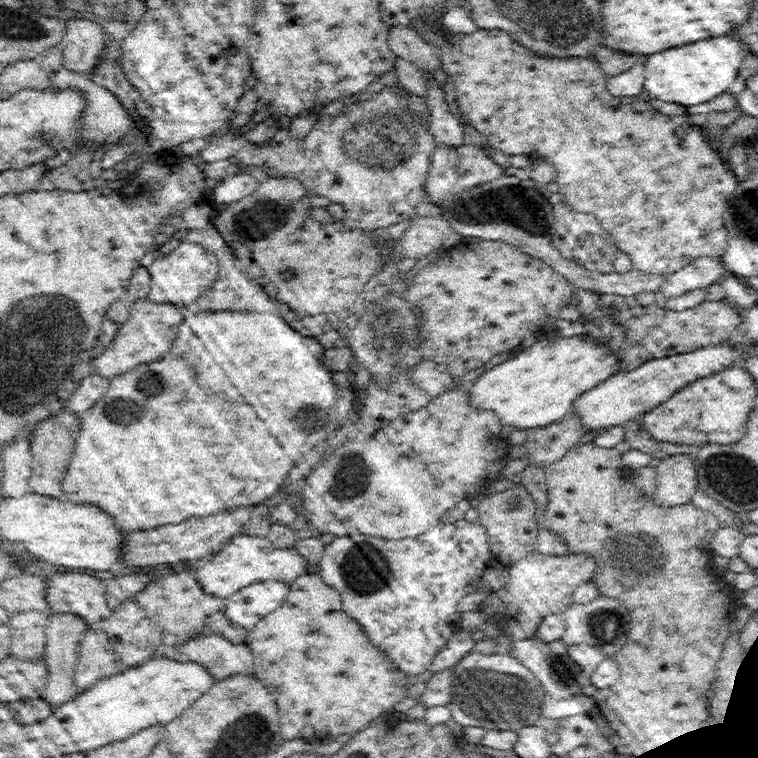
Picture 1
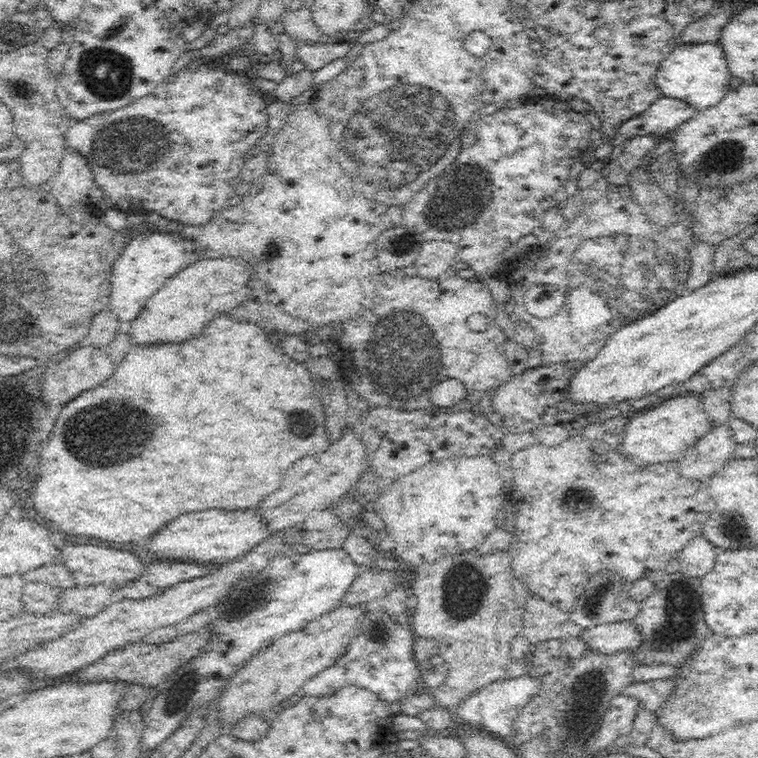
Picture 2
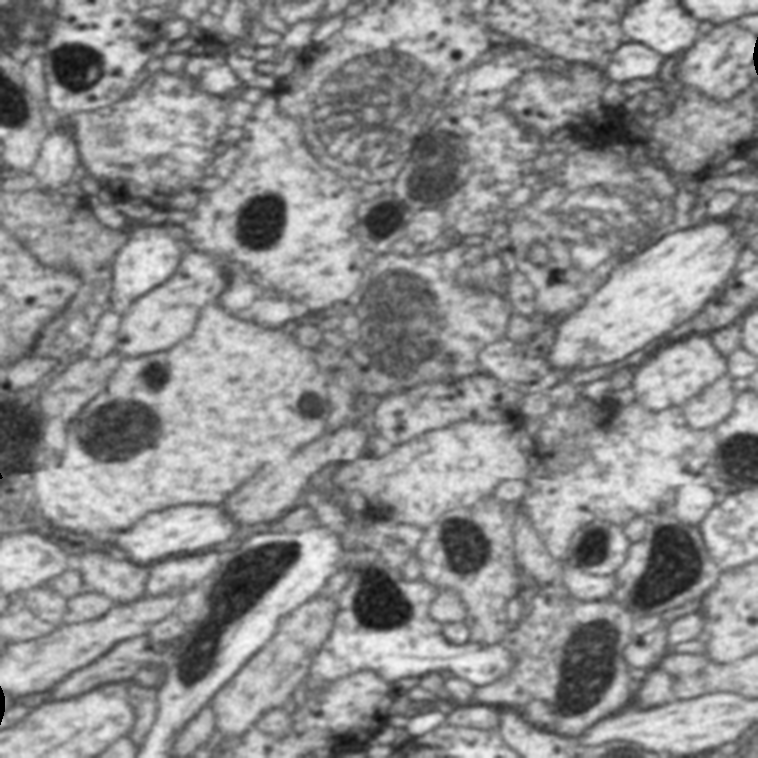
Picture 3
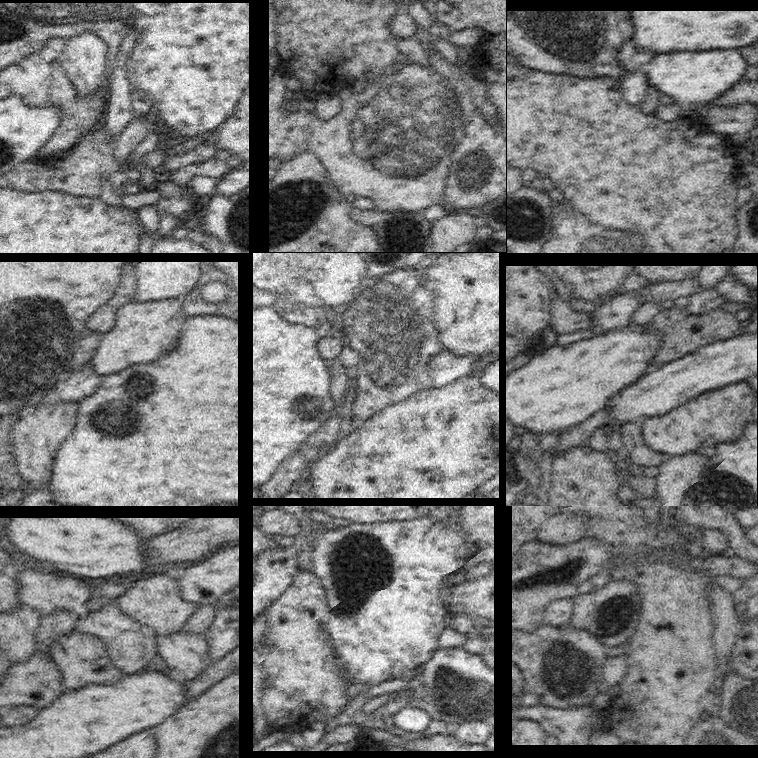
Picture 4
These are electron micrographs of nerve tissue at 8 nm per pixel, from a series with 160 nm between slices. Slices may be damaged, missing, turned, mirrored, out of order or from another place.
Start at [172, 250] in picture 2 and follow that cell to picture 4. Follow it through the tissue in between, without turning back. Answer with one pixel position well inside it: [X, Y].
[162, 272]

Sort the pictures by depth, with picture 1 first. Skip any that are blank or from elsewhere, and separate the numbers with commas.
1, 4, 3, 2

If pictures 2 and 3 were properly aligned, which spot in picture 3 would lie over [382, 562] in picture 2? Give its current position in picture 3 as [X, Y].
[375, 532]

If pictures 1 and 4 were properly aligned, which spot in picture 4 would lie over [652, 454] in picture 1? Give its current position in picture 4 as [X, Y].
[658, 463]

